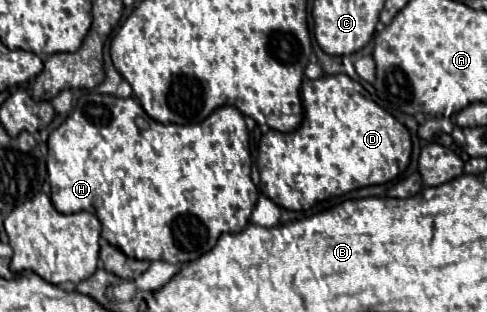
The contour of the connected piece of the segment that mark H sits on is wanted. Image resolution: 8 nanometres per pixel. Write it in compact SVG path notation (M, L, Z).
M85 93L79 97L77 107L71 111L71 115L63 121L59 129L55 129L49 135L49 155L47 155L47 171L49 171L49 183L51 183L51 201L59 213L79 213L89 211L97 215L101 221L101 237L109 241L113 247L121 249L127 257L133 259L147 259L147 261L167 261L167 263L187 263L203 253L211 251L223 233L239 233L249 225L251 211L257 203L259 191L255 183L251 181L251 155L249 155L249 133L245 127L245 117L235 107L219 107L215 109L203 123L197 125L163 125L151 119L137 99L119 99L115 95L101 95L101 93Z

